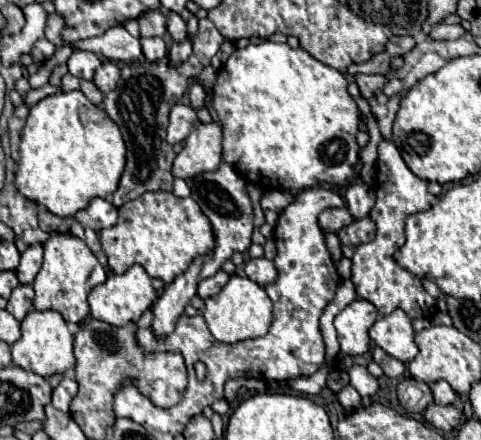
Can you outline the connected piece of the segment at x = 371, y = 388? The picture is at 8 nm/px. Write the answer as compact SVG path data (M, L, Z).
M352 365L350 371L348 371L348 375L350 375L350 385L352 385L362 397L372 397L372 395L378 391L378 381L376 381L376 377L372 377L372 375L368 373L366 367L362 367L362 365Z

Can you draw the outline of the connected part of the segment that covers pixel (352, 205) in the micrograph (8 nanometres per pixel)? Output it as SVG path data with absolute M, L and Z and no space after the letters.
M360 183L360 185L352 185L348 187L346 195L344 195L344 201L346 201L346 207L350 211L350 215L354 219L362 219L370 213L370 209L374 207L374 201L376 201L376 195L374 195L374 189Z

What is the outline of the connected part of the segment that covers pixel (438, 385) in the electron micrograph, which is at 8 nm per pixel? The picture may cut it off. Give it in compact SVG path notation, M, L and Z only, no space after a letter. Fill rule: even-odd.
M436 381L432 385L432 393L434 393L434 403L438 405L450 405L456 401L456 393L446 381Z

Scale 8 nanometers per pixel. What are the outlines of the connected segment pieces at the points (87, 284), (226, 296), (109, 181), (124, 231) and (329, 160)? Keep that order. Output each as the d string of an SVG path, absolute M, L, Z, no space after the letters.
M52 231L50 237L42 243L44 249L44 261L42 267L32 283L36 297L34 307L38 311L58 311L62 313L64 321L80 323L90 315L88 305L88 293L106 281L106 271L94 257L94 253L86 247L86 243L74 235L64 235Z
M230 275L222 291L206 299L204 319L208 323L210 333L220 343L238 343L244 339L262 337L268 333L268 327L272 323L272 301L258 283L250 281L248 277Z
M82 91L44 97L30 109L20 143L16 185L20 193L58 217L72 217L96 197L112 199L126 163L120 129Z
M156 191L128 201L118 209L118 223L100 231L100 243L114 273L126 273L132 265L142 265L150 277L172 283L190 261L214 247L214 233L208 217L194 199L180 199L174 193Z
M266 39L236 49L218 69L218 79L212 89L212 103L224 127L224 161L264 191L300 191L324 183L340 185L348 181L358 163L360 147L354 133L360 127L360 113L346 87L348 81L340 71L320 63L302 47L292 49L286 43Z

